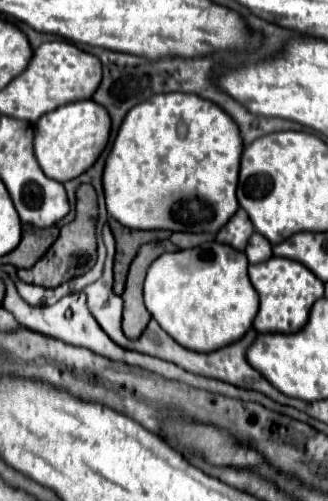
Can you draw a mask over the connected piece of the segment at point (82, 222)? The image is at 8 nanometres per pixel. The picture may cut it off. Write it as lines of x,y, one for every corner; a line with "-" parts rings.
79,185
77,187
77,215
71,223
61,227
61,233
57,241
49,247
49,251
31,267
31,269
19,269
17,275
21,281
31,283
31,285
41,285
41,287
57,287
65,283
67,279
85,275
93,265
95,265
95,251
97,251
97,241
95,241
95,225
97,225
97,193
91,185

